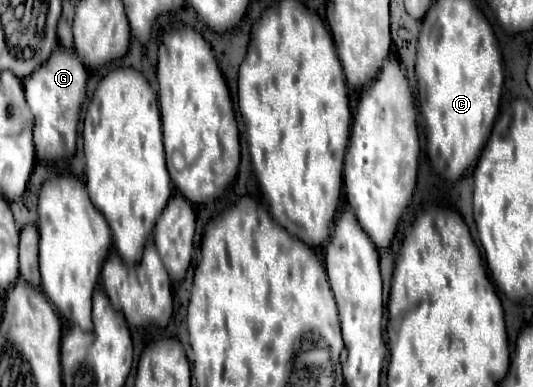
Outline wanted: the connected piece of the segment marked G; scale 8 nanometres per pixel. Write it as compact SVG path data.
M58 45L52 51L52 57L24 81L26 101L34 115L34 145L36 155L44 161L56 161L62 157L72 157L76 151L76 127L80 119L80 105L86 93L88 73L76 57L74 49Z

